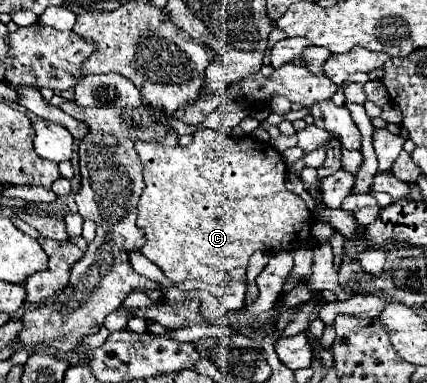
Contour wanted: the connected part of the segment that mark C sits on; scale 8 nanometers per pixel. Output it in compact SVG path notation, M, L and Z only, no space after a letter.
M199 129L193 135L193 141L185 147L167 147L167 145L161 145L157 141L135 141L135 151L137 151L139 161L143 165L143 179L145 179L145 189L143 189L143 195L141 195L139 205L137 205L137 225L139 225L139 229L143 229L143 235L145 235L145 245L141 247L141 253L149 261L153 261L165 273L165 277L169 281L181 283L181 281L191 279L191 281L201 281L205 285L217 285L217 281L219 283L247 281L247 261L255 251L279 253L281 249L291 251L291 249L299 249L299 247L303 247L303 249L309 247L309 241L313 239L313 235L311 235L313 215L311 215L311 211L307 209L305 201L299 195L285 189L287 165L281 159L281 153L271 143L263 143L263 141L257 141L257 139L251 139L251 137L235 139L235 137L217 133L213 129Z

